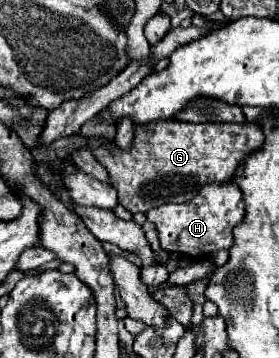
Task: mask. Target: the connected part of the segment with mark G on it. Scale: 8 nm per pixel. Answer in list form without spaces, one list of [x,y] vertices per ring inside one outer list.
[[[170,118],[152,122],[146,128],[136,126],[130,150],[120,150],[116,144],[102,142],[96,144],[92,154],[108,170],[108,180],[118,192],[118,202],[130,214],[146,214],[154,206],[168,202],[188,202],[206,184],[232,180],[244,156],[262,144],[262,128],[252,122],[190,124]]]

